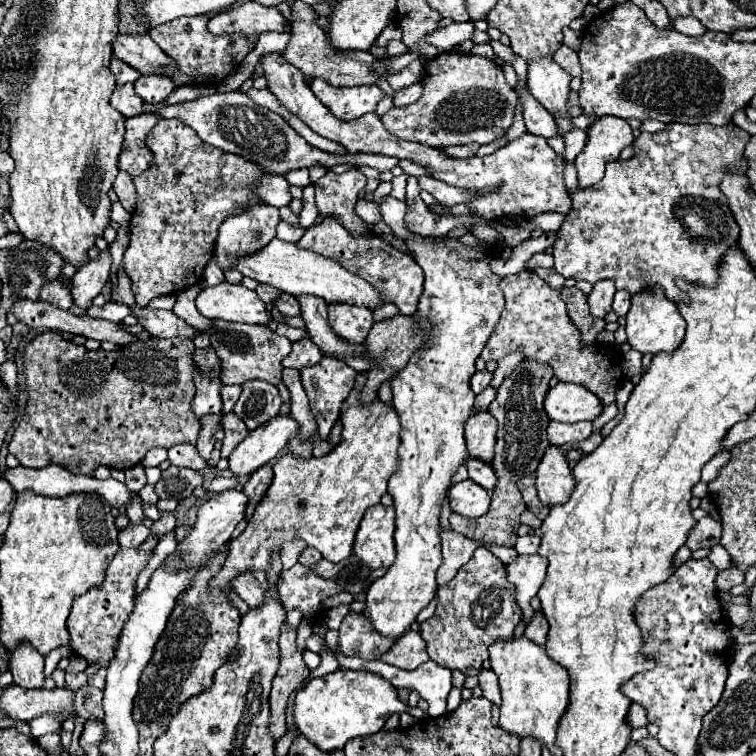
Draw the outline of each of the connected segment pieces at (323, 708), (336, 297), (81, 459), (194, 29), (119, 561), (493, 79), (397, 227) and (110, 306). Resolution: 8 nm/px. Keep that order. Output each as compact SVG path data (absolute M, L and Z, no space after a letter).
M338 669L324 677L316 677L296 693L294 727L312 741L320 751L344 749L348 739L378 733L392 713L406 711L396 689L376 673Z
M278 237L272 239L262 251L258 251L258 255L250 255L250 259L242 259L242 263L238 263L236 269L246 277L256 279L258 283L268 283L290 295L310 293L322 297L326 303L352 303L358 307L368 307L372 311L384 305L382 295L362 277L346 271L342 265L338 265L328 257L302 249L294 243L286 243Z
M52 331L36 335L26 345L22 355L28 401L8 451L24 467L42 469L56 463L72 473L92 475L98 465L106 465L110 469L130 469L138 465L152 447L170 449L180 443L196 443L200 421L194 419L194 413L190 411L190 399L196 389L194 351L194 341L188 337L148 337L114 351L88 351L84 345L74 345Z
M180 17L162 27L150 29L150 37L158 47L174 61L170 67L170 79L176 85L200 85L204 81L222 81L228 77L242 59L254 49L246 35L212 35L208 29L208 17Z
M120 549L118 555L112 559L106 579L102 587L90 589L88 593L74 599L72 613L68 617L68 631L72 637L72 649L76 655L84 657L90 665L100 663L108 667L112 659L112 645L116 637L122 631L122 625L126 623L130 611L132 611L132 597L134 597L134 585L138 573L144 569L152 553L140 553L138 549Z
M440 53L426 63L422 77L422 95L408 107L392 107L384 113L384 127L404 141L416 141L430 147L450 147L468 143L490 143L502 137L514 117L518 95L508 87L502 69L486 59L472 53Z
M384 197L380 211L382 211L384 223L394 231L396 237L400 237L400 239L404 239L404 241L420 241L420 239L424 239L424 237L414 235L414 233L410 233L410 231L406 229L406 225L404 225L406 203L404 203L404 201L398 201L398 199L394 199L394 197Z
M108 301L104 307L90 307L90 311L86 311L86 315L90 317L98 317L98 319L106 319L112 323L122 323L122 319L126 315L130 315L130 307L124 303L116 303L116 301Z

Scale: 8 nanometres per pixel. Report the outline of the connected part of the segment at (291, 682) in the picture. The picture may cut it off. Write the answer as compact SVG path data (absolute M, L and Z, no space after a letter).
M282 625L280 635L280 669L272 683L270 693L270 735L274 741L280 741L286 733L286 719L284 709L288 695L300 687L300 683L310 675L310 669L302 661L302 651L296 647L296 633L288 631Z

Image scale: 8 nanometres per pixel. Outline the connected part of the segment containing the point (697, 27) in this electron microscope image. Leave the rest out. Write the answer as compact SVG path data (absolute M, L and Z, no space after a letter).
M680 17L680 19L672 19L672 27L684 35L690 37L698 37L706 31L706 27L696 19L696 17Z

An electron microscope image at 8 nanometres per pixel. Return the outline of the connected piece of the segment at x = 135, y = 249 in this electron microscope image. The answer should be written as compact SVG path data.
M160 119L148 133L146 145L152 151L154 161L142 175L134 177L138 201L130 219L130 245L122 261L124 271L132 279L132 291L140 307L146 307L156 297L172 295L200 283L204 267L212 259L220 223L230 215L246 211L254 203L264 203L254 187L258 187L260 181L270 175L260 165L242 159L240 155L226 153L204 143L190 127L182 125L178 119Z

